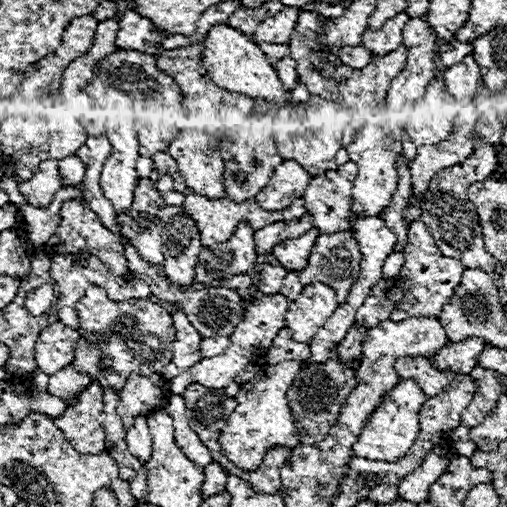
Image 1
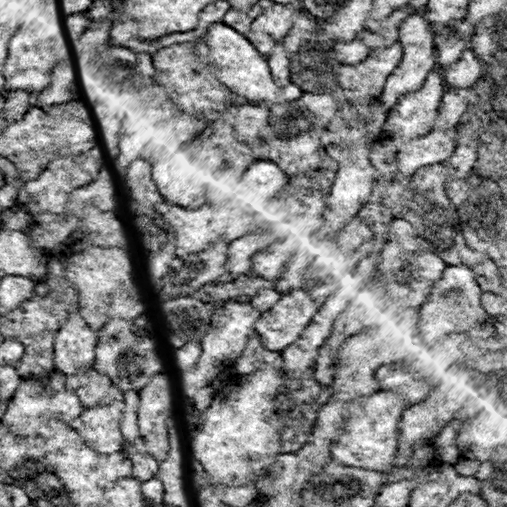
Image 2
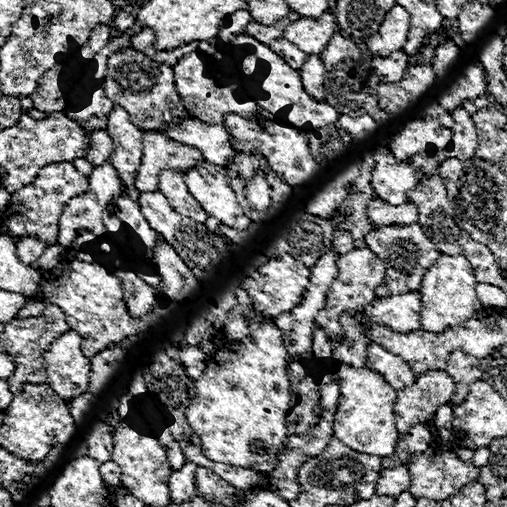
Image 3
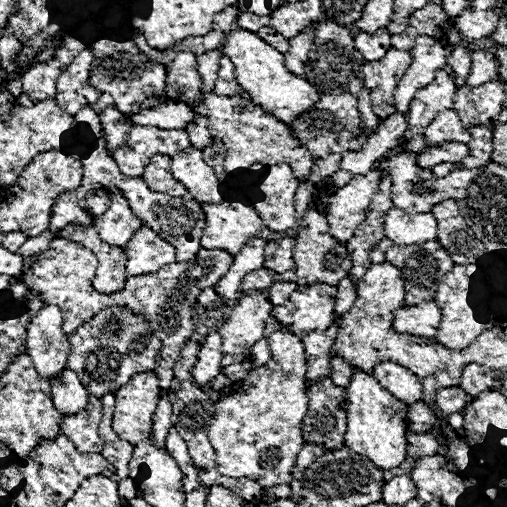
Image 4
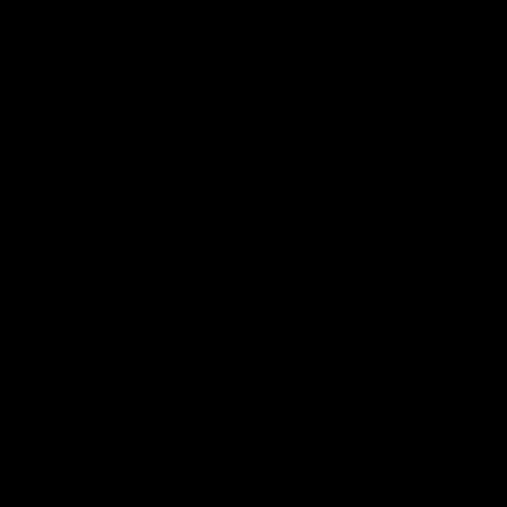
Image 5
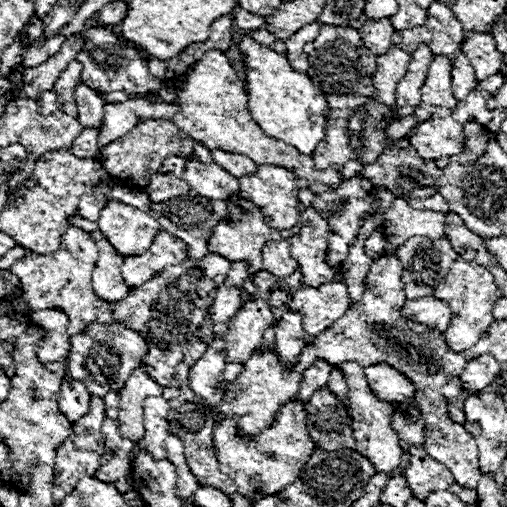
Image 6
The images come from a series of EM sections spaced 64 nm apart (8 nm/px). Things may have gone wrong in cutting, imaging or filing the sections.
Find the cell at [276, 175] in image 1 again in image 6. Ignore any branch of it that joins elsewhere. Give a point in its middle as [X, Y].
[274, 190]

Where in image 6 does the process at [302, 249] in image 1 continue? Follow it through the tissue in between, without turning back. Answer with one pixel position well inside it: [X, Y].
[278, 260]

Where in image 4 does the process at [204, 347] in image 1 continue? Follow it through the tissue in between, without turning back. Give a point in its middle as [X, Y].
[210, 362]

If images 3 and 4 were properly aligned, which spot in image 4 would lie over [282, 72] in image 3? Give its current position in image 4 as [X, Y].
[268, 58]

